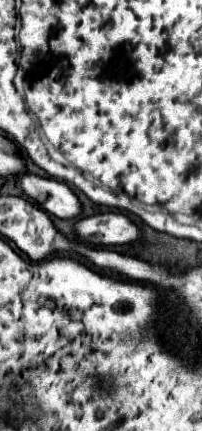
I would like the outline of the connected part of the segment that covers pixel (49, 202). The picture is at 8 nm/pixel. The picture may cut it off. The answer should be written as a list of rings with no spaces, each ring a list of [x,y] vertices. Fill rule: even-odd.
[[[20,175],[18,185],[22,191],[32,197],[34,201],[42,203],[42,209],[60,217],[60,219],[74,219],[82,213],[82,205],[72,189],[56,179],[38,177],[38,175]]]

